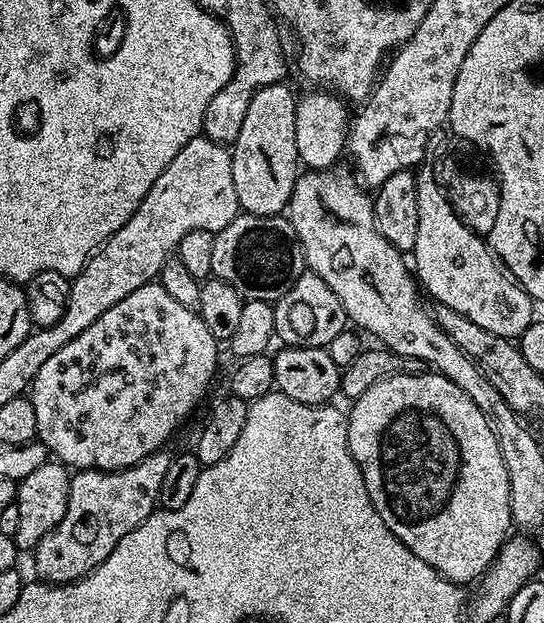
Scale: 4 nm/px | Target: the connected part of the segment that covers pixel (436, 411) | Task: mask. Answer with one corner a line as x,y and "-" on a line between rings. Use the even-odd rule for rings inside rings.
399,371
392,374
391,377
385,377
380,383
368,387
368,391
364,391
364,395
353,398
351,405
354,406
348,409
346,418
348,447
352,451
352,459
356,459
360,471
364,475
364,487
368,487
368,495
372,499
376,511
380,511
380,519
384,519
388,531
392,531
392,535
396,535
396,539
400,539
400,543
404,543
404,547
408,547
408,551
412,551
412,555
416,555
416,559
424,559
424,563
428,563
428,567
432,567
453,585
466,587
469,586
469,581
477,582
482,574
490,568
503,541
511,532
508,470
504,467
504,459
500,459
500,447
496,443
496,435
492,435
487,421
484,420
484,415
480,415
480,407
476,407
476,403
472,403
472,399
468,399
468,395
464,391
460,391
460,387
456,387
456,383
452,383
452,379
448,379
443,373
437,371
406,372

